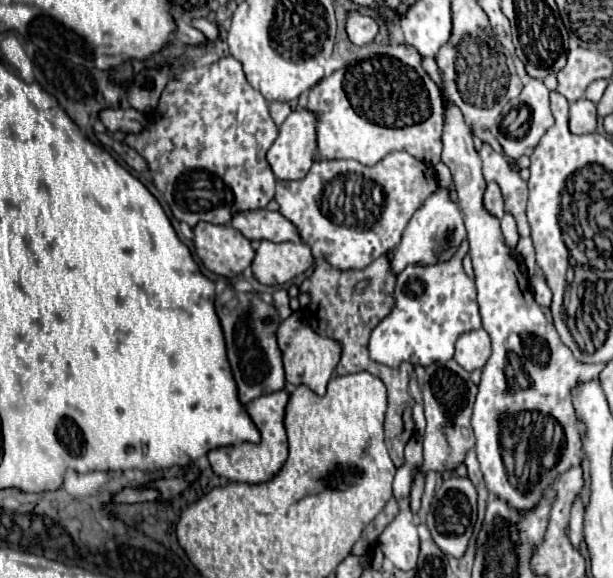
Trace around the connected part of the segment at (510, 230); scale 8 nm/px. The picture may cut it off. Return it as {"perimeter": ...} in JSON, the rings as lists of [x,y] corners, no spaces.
{"perimeter":[[[507,212],[503,218],[501,218],[501,230],[503,230],[503,236],[507,240],[507,244],[511,248],[517,246],[517,240],[519,240],[519,234],[517,234],[517,224],[515,224],[515,218]]]}

